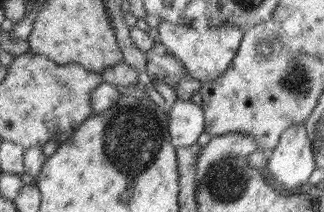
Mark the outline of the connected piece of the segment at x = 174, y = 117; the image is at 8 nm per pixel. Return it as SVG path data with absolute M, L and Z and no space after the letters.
M177 99L168 107L168 117L168 134L175 148L188 147L204 141L204 114L202 108L191 99Z

